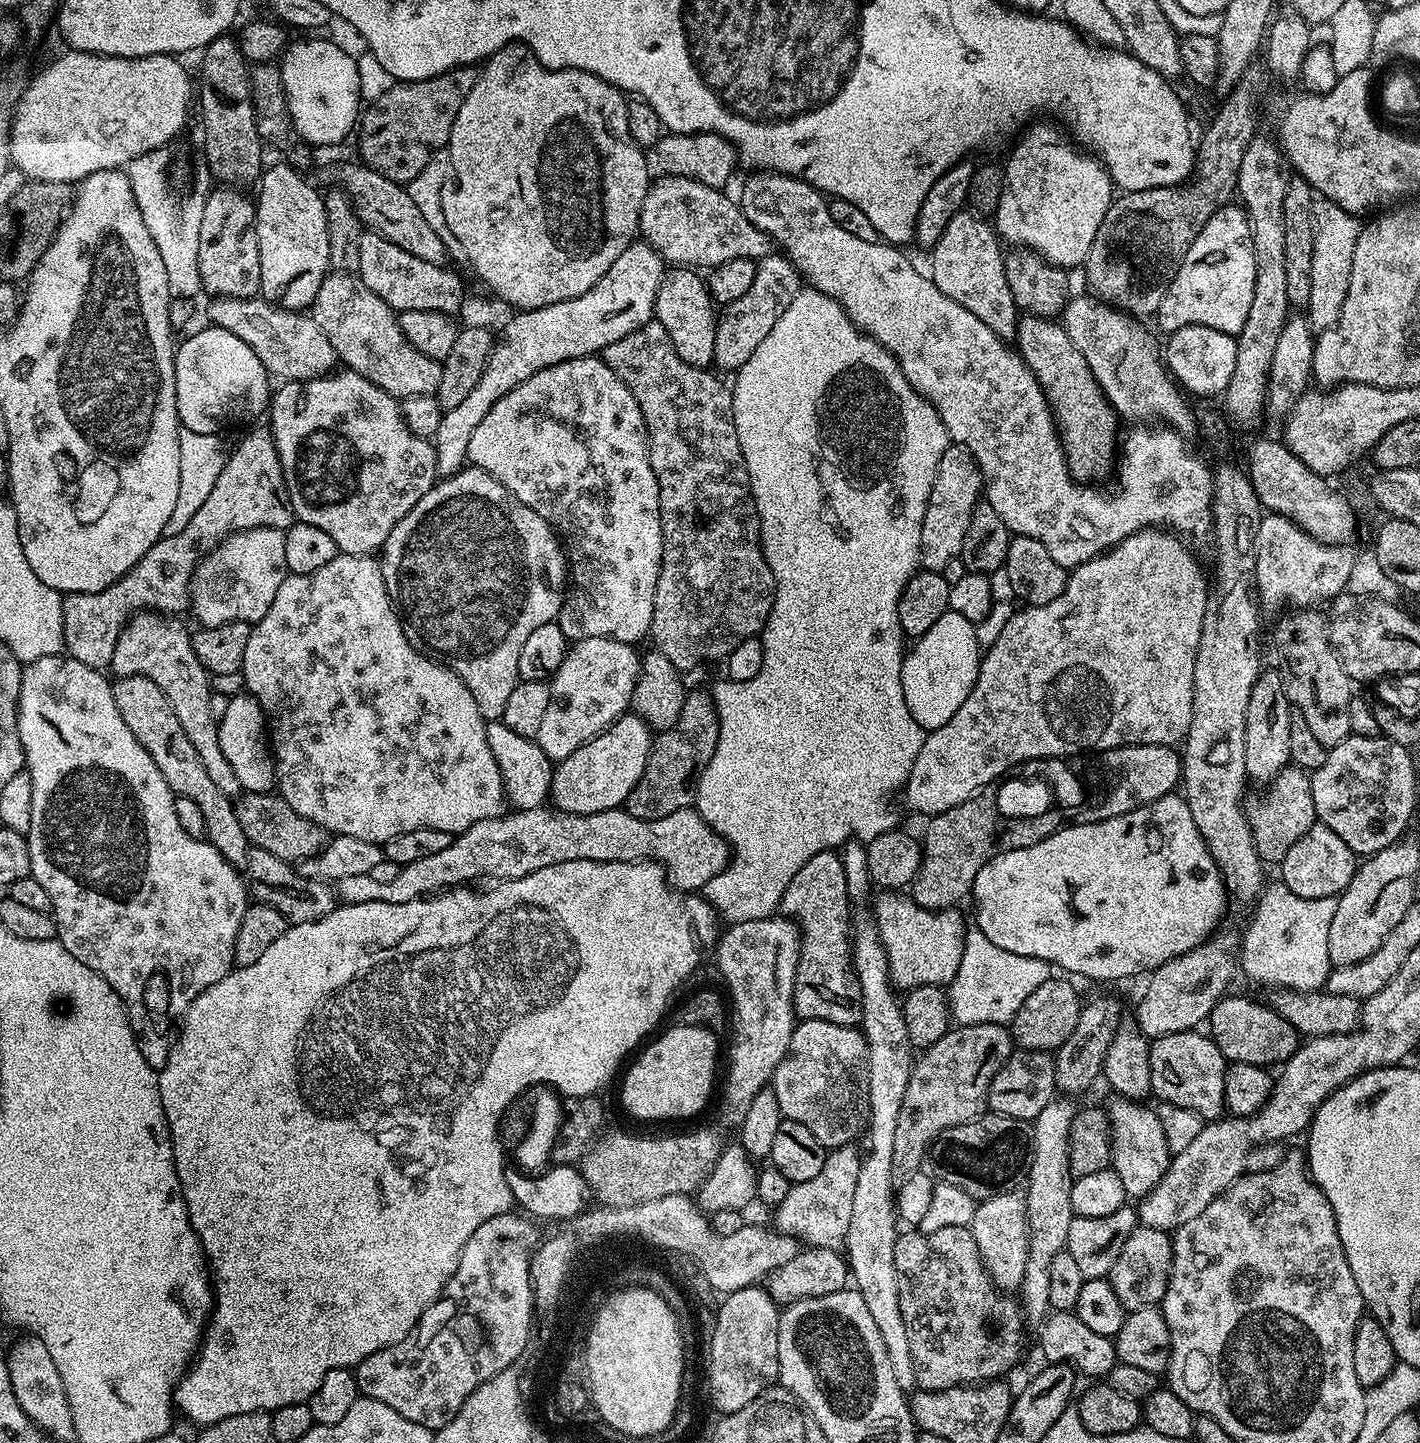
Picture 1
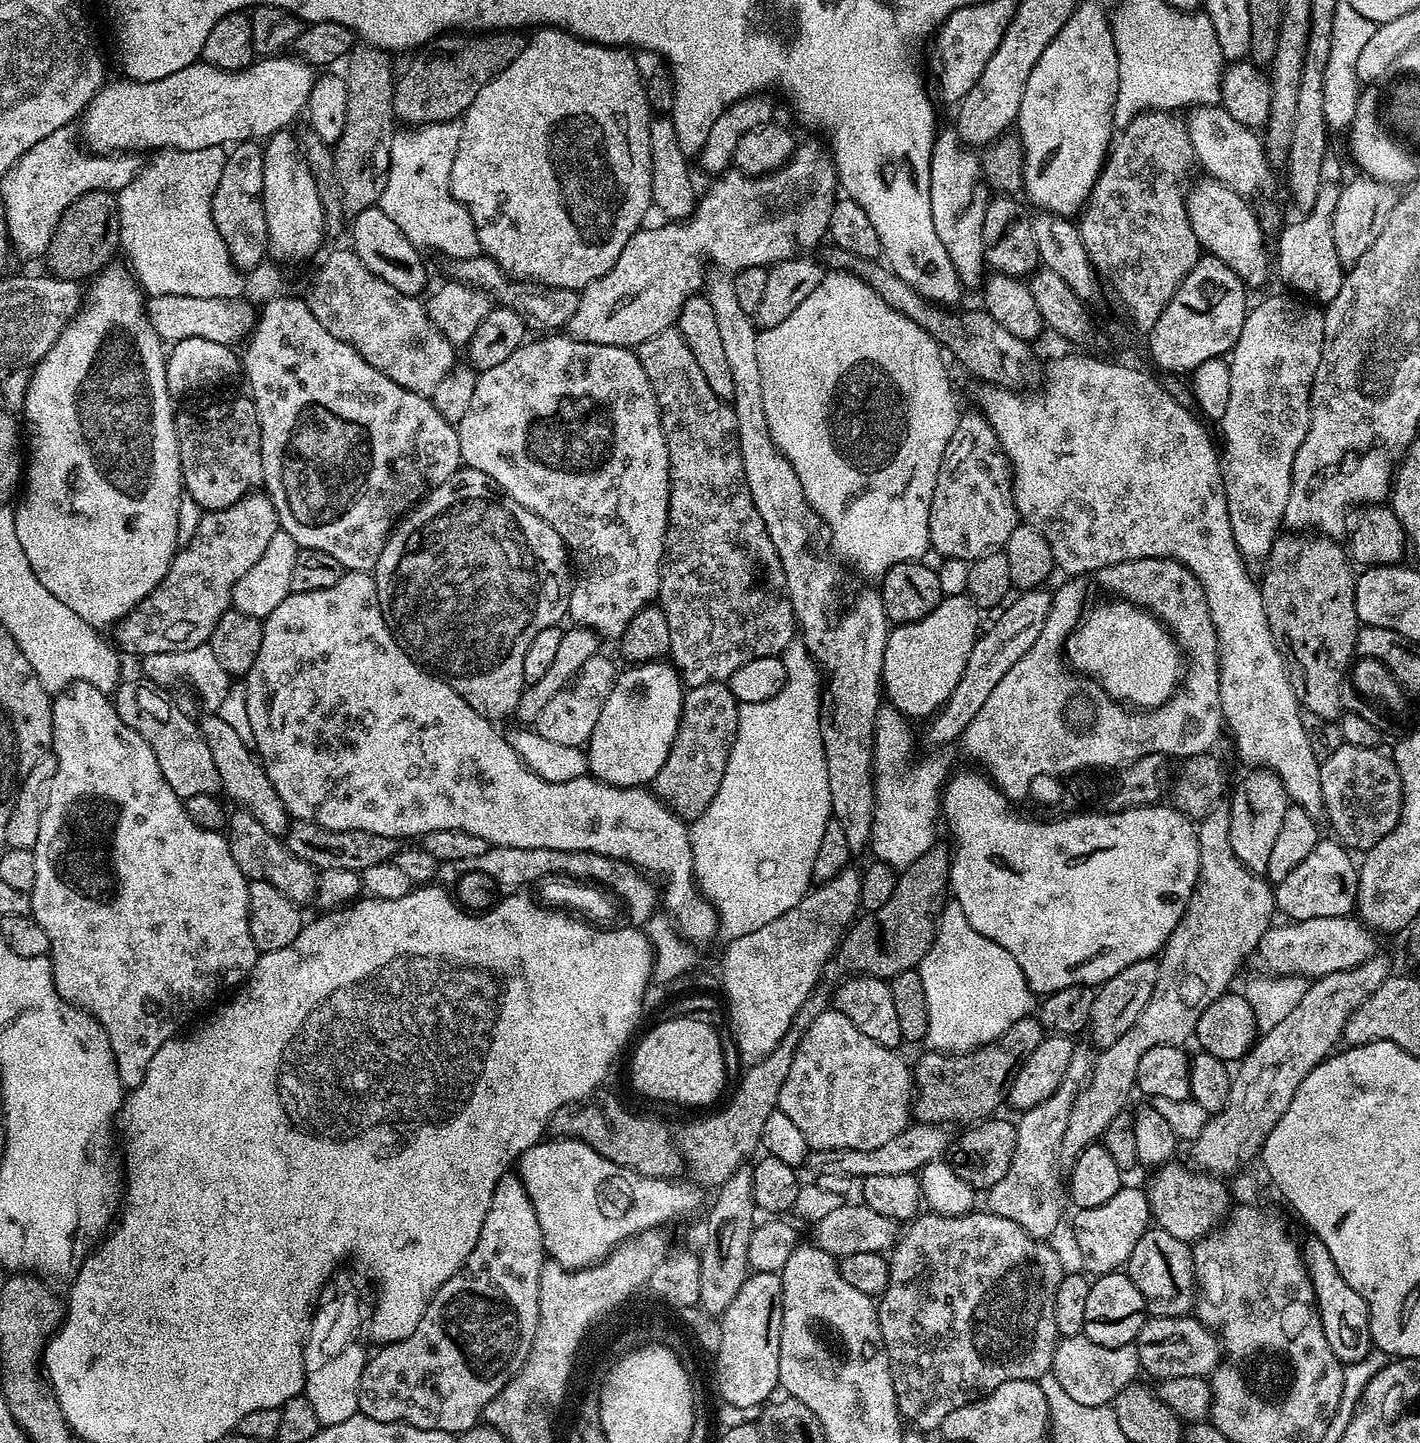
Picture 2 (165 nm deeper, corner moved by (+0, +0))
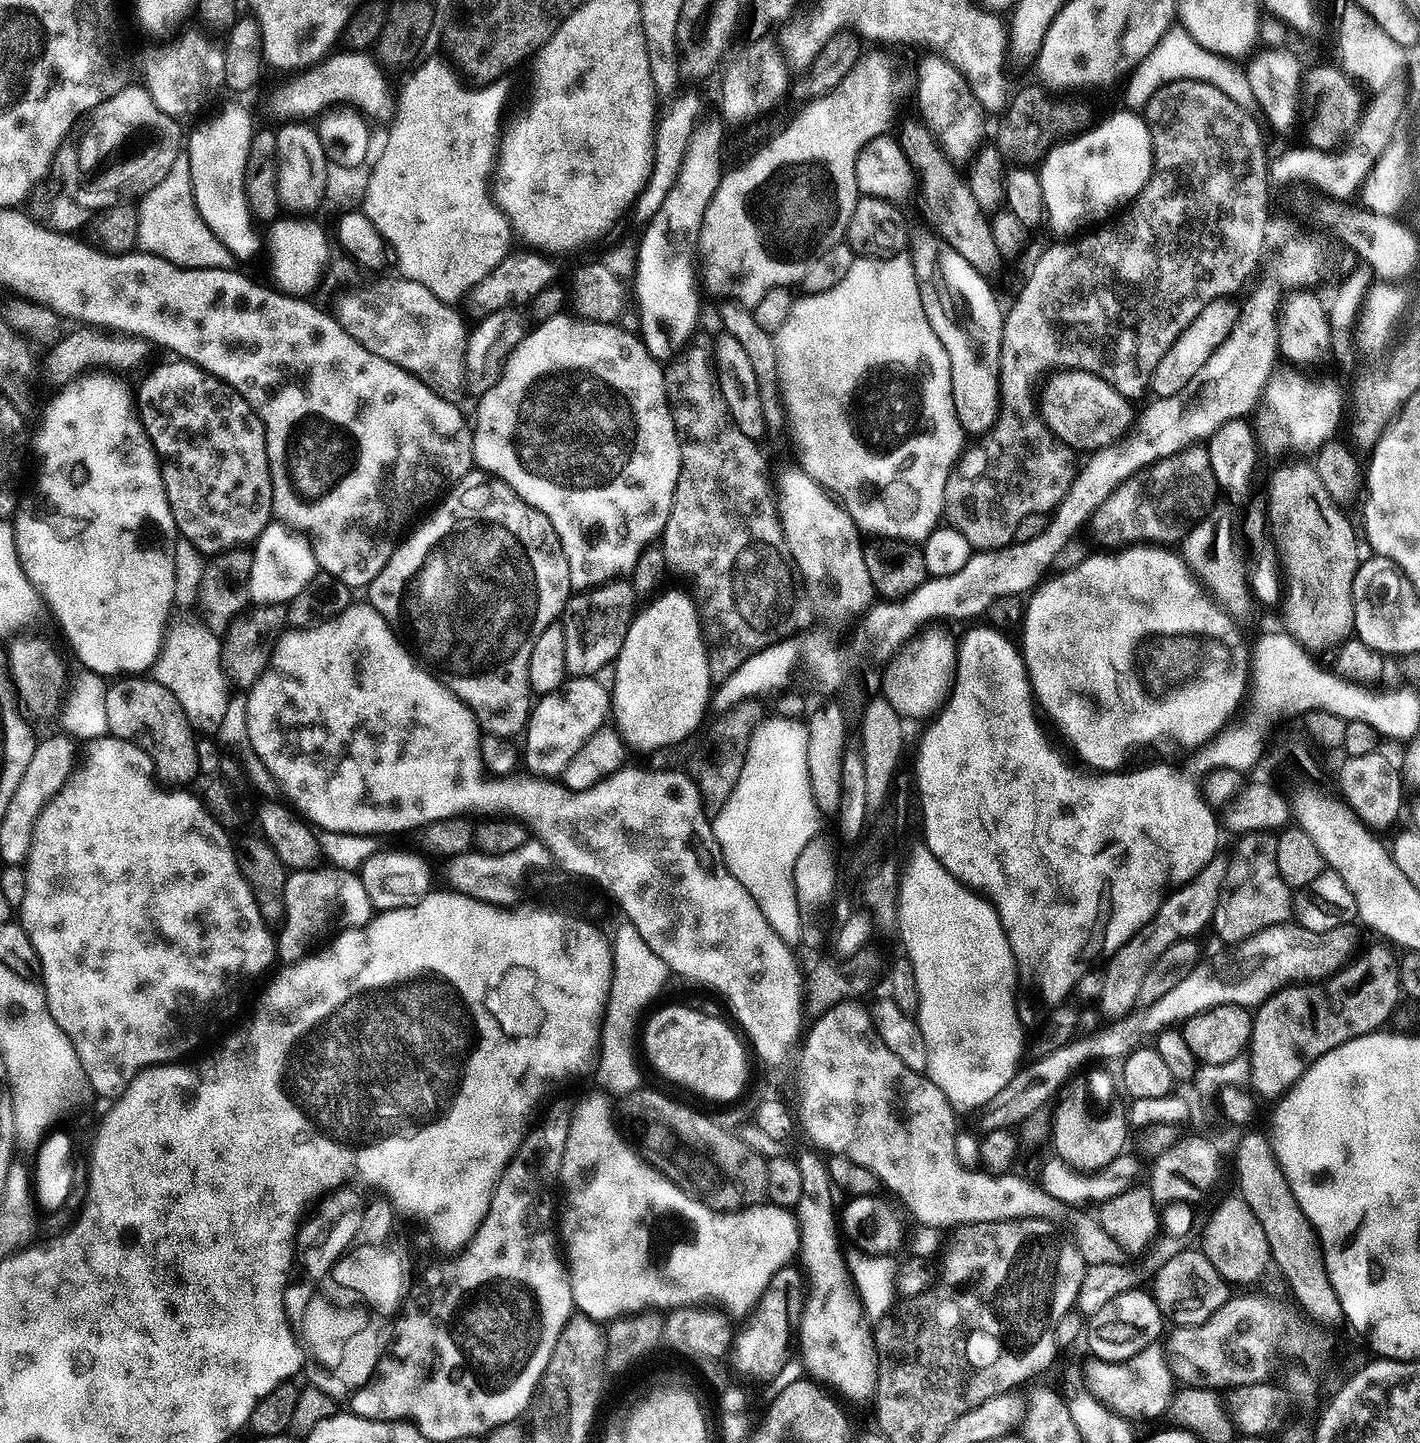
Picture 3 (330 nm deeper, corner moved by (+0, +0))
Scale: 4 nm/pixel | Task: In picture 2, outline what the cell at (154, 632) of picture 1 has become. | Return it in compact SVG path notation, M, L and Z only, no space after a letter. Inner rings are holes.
M204 714L204 717L199 717L200 733L206 738L206 746L210 746L210 754L214 758L214 767L218 769L218 778L220 779L220 786L223 795L229 801L237 800L239 807L243 811L254 814L254 818L258 818L258 822L262 822L262 826L266 830L270 830L270 834L279 836L281 838L287 837L290 817L286 806L282 802L282 798L278 798L278 790L274 790L274 782L270 782L270 778L266 774L264 765L260 763L259 759L254 758L253 749L246 742L242 742L238 738L237 731L224 722L220 715Z

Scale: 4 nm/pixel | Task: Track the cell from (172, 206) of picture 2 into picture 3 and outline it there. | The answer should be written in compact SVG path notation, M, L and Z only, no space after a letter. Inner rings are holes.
M186 152L177 156L160 184L141 197L136 209L139 214L137 247L141 251L164 257L180 268L229 268L233 265L231 252L198 214Z

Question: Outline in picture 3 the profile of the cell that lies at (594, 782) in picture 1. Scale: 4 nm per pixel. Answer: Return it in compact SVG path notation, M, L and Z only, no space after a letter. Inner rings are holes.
M685 591L664 592L657 600L650 601L648 608L638 612L628 621L626 638L611 669L610 716L613 721L616 719L614 728L629 749L656 752L659 748L672 748L682 743L700 723L705 723L704 711L709 711L714 682L708 670L702 621L695 603Z

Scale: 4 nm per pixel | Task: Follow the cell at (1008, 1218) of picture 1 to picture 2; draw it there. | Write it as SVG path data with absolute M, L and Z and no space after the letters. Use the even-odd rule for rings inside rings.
M1077 1046L1073 1056L1070 1057L1070 1070L1066 1070L1066 1078L1062 1078L1058 1090L1054 1090L1054 1094L1050 1094L1050 1098L1046 1098L1046 1102L1040 1102L1038 1106L1026 1110L1019 1117L1020 1120L1015 1121L1016 1145L1014 1146L1014 1158L1010 1162L1010 1170L1006 1170L1006 1178L1002 1178L1002 1182L998 1182L986 1192L986 1196L988 1196L987 1211L998 1214L1002 1218L1010 1218L1010 1222L1018 1222L1018 1226L1022 1226L1022 1230L1026 1230L1026 1234L1030 1234L1036 1240L1047 1241L1052 1238L1048 1236L1055 1234L1056 1227L1060 1224L1060 1215L1064 1212L1064 1204L1066 1208L1066 1188L1062 1183L1062 1176L1060 1180L1060 1171L1062 1171L1060 1147L1062 1146L1062 1134L1066 1134L1066 1122L1070 1122L1070 1110L1074 1110L1074 1102L1078 1098L1078 1094L1087 1086L1088 1079L1092 1076L1094 1052L1091 1047L1088 1048Z

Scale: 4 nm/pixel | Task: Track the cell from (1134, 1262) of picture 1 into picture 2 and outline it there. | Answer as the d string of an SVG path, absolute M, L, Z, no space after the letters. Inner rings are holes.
M1149 1226L1138 1238L1134 1254L1130 1254L1126 1271L1128 1277L1142 1290L1149 1313L1154 1316L1186 1316L1193 1311L1196 1298L1196 1271L1192 1257L1193 1245L1186 1240L1166 1234L1166 1230Z

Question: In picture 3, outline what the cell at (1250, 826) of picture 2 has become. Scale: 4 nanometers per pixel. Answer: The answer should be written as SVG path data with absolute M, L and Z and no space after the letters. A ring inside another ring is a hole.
M1245 832L1237 840L1240 841L1233 846L1232 856L1227 857L1224 889L1220 892L1220 901L1210 923L1217 938L1225 940L1228 946L1240 943L1263 928L1286 924L1293 919L1294 892L1286 882L1282 882L1282 874L1278 874L1276 836L1270 832Z

